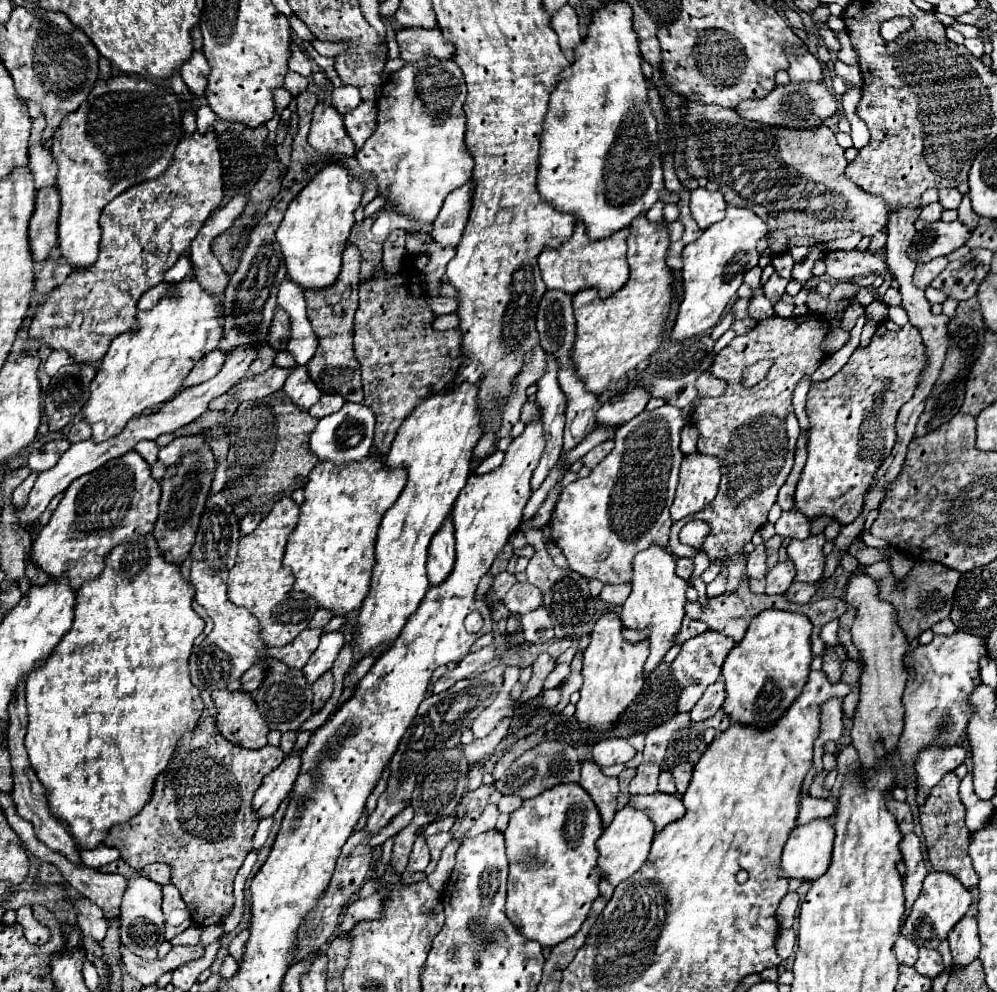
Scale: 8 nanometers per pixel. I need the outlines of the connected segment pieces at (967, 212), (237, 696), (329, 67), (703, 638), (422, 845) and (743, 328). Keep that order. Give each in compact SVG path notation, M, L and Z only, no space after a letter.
M967 195L963 197L963 201L961 201L961 205L959 205L957 213L959 213L959 219L963 221L963 225L969 225L969 229L977 227L979 219L981 219L981 217L979 217L979 215L973 211L973 207L971 207L971 201L969 201L969 197L967 197Z
M213 691L217 707L217 729L233 745L245 749L261 749L267 745L269 727L257 711L255 699L247 691Z
M305 41L303 43L305 45L305 51L307 51L307 55L327 73L327 77L329 77L329 81L335 85L335 87L339 87L341 85L341 79L339 79L339 75L337 75L337 71L335 71L335 67L333 67L333 59L329 59L329 57L321 57L315 49L313 49L313 45L309 43L309 41Z
M717 631L701 633L701 635L683 643L683 651L677 655L677 659L673 661L673 667L671 667L675 679L681 685L681 697L679 697L679 703L677 703L677 711L691 711L693 705L705 693L705 689L719 679L721 665L723 665L725 657L729 655L731 647L735 647L735 641L727 635L723 635L723 633L717 633Z
M417 835L415 843L413 843L413 851L411 851L411 857L409 857L409 863L407 863L407 869L409 871L425 871L425 867L429 865L429 849L427 849L427 843L421 835Z
M745 317L745 319L741 319L741 321L735 321L735 323L731 325L731 329L717 341L717 345L715 345L715 353L717 353L717 349L725 347L725 343L729 343L733 337L743 335L743 333L749 333L749 329L755 327L755 323L757 323L757 321L755 321L753 317Z

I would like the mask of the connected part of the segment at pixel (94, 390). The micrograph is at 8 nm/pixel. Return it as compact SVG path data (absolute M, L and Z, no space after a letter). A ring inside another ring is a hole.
M191 265L191 271L185 275L185 279L175 283L175 287L171 287L169 293L151 311L137 313L135 329L129 333L121 333L117 339L113 339L109 351L101 359L99 371L91 383L91 397L83 407L83 417L85 421L89 421L95 441L117 437L129 419L141 415L145 409L153 409L161 403L171 401L171 397L175 397L183 389L187 373L203 355L213 351L225 335L223 325L217 321L217 317L223 315L221 305L223 297L213 297L211 293L207 293L197 281L195 267Z

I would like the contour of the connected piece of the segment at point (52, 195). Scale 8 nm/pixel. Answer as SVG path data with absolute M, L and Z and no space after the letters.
M51 185L51 189L43 189L43 193L37 193L35 213L29 223L29 243L37 263L49 257L57 241L55 237L57 221L59 221L59 191L55 189L55 185Z

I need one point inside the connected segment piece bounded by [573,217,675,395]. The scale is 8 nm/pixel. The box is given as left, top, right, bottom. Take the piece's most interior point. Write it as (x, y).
(614, 335)

